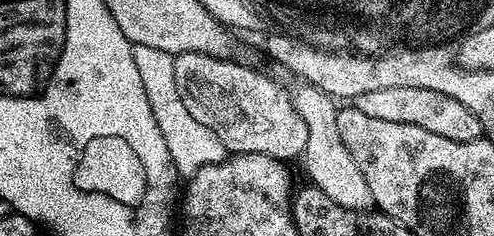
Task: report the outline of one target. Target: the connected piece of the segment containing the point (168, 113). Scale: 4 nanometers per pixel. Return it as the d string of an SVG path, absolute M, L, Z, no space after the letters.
M135 44L132 50L132 59L136 61L144 85L144 94L148 94L148 106L152 106L152 114L156 118L156 126L160 126L160 134L164 134L164 146L168 146L168 154L172 154L172 162L179 177L189 178L198 169L227 159L228 153L216 133L204 126L204 122L196 122L196 118L188 114L184 102L180 102L180 90L176 90L174 58L173 54L151 46Z

